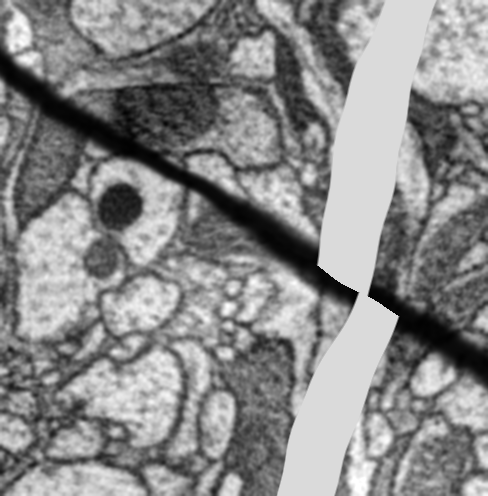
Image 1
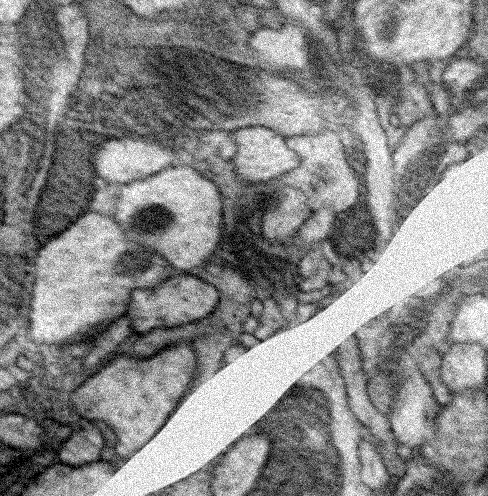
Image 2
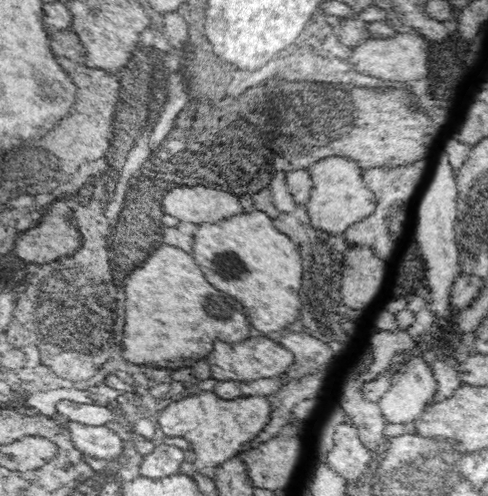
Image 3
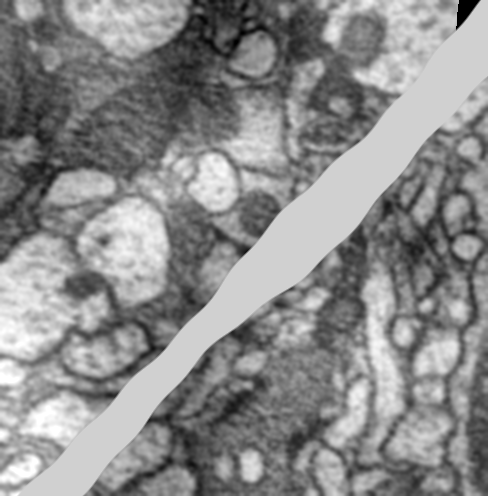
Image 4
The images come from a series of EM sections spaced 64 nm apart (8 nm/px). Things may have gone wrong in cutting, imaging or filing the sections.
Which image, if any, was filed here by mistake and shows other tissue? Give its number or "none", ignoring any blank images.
none

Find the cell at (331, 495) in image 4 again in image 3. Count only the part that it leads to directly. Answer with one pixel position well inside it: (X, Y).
(371, 424)

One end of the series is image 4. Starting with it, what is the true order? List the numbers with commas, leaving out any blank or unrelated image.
4, 3, 2, 1

